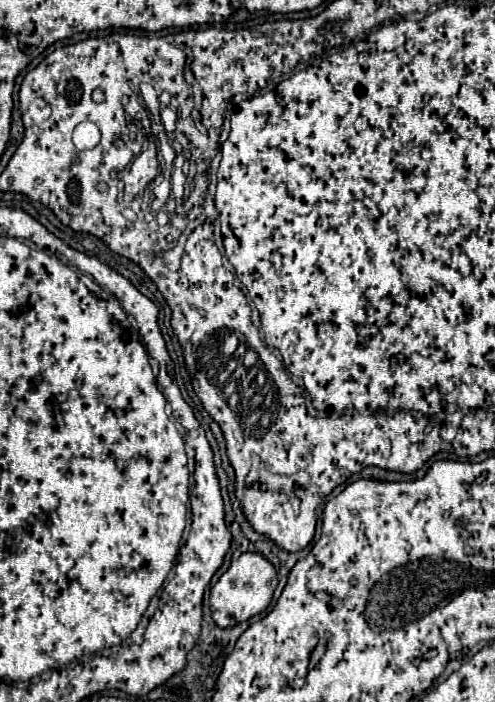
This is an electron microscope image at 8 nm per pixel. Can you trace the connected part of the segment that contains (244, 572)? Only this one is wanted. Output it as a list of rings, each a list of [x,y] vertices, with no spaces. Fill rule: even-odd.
[[[246,552],[230,564],[230,568],[220,576],[220,580],[210,588],[210,610],[212,618],[220,628],[230,628],[252,616],[264,612],[276,590],[276,570],[274,566],[256,552]]]

